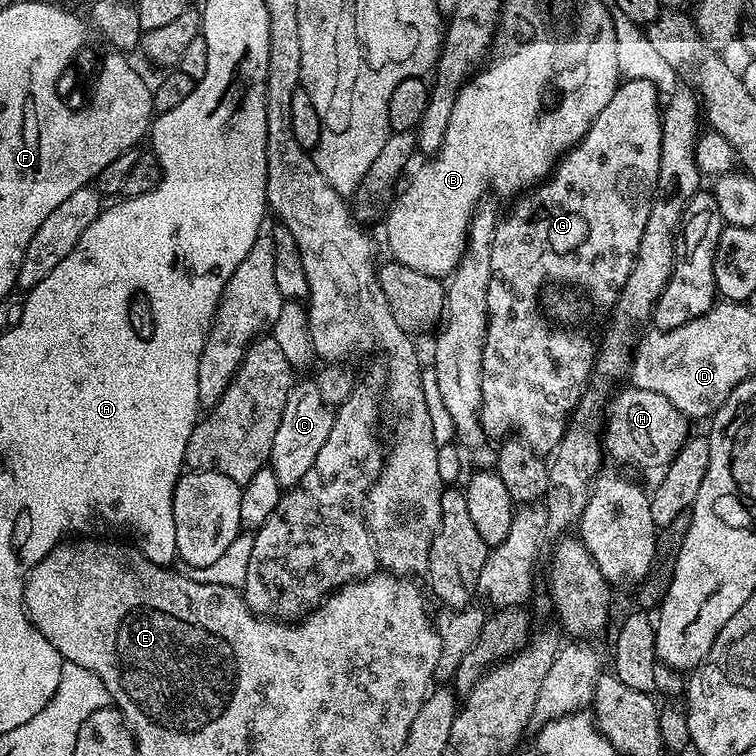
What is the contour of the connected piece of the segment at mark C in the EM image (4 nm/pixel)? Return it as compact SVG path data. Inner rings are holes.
M308 378L301 384L300 381L293 383L286 398L286 410L282 410L282 422L278 422L278 430L274 434L274 446L270 457L270 466L281 489L294 487L302 478L302 474L310 470L314 458L318 458L318 450L322 450L326 438L330 435L333 415L333 409L322 398L315 379Z

